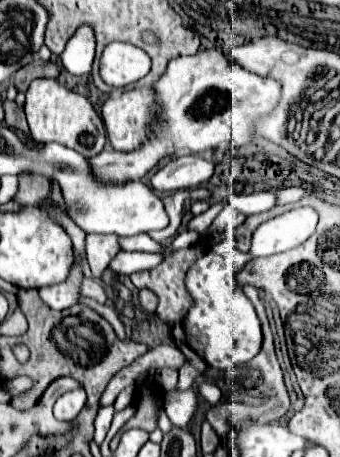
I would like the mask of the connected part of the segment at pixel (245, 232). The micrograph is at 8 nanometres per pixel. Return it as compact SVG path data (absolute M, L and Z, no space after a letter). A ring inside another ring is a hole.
M267 212L247 216L247 220L235 230L235 242L237 242L239 248L243 248L243 252L247 252L247 248L249 248L249 244L251 244L251 234L253 234L253 230L255 230L261 222L265 222L267 216L269 216Z

